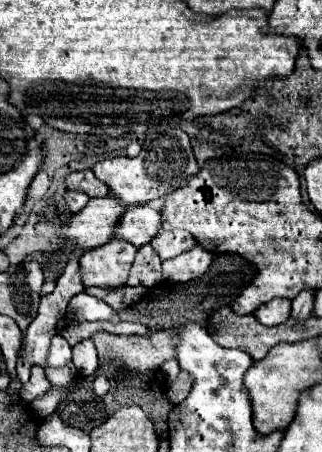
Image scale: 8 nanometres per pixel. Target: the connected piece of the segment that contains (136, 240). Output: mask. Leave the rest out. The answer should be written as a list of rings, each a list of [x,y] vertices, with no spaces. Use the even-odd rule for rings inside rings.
[[[148,204],[128,206],[124,218],[120,218],[120,226],[116,226],[116,238],[124,238],[132,242],[136,248],[148,244],[162,228],[162,214]]]

